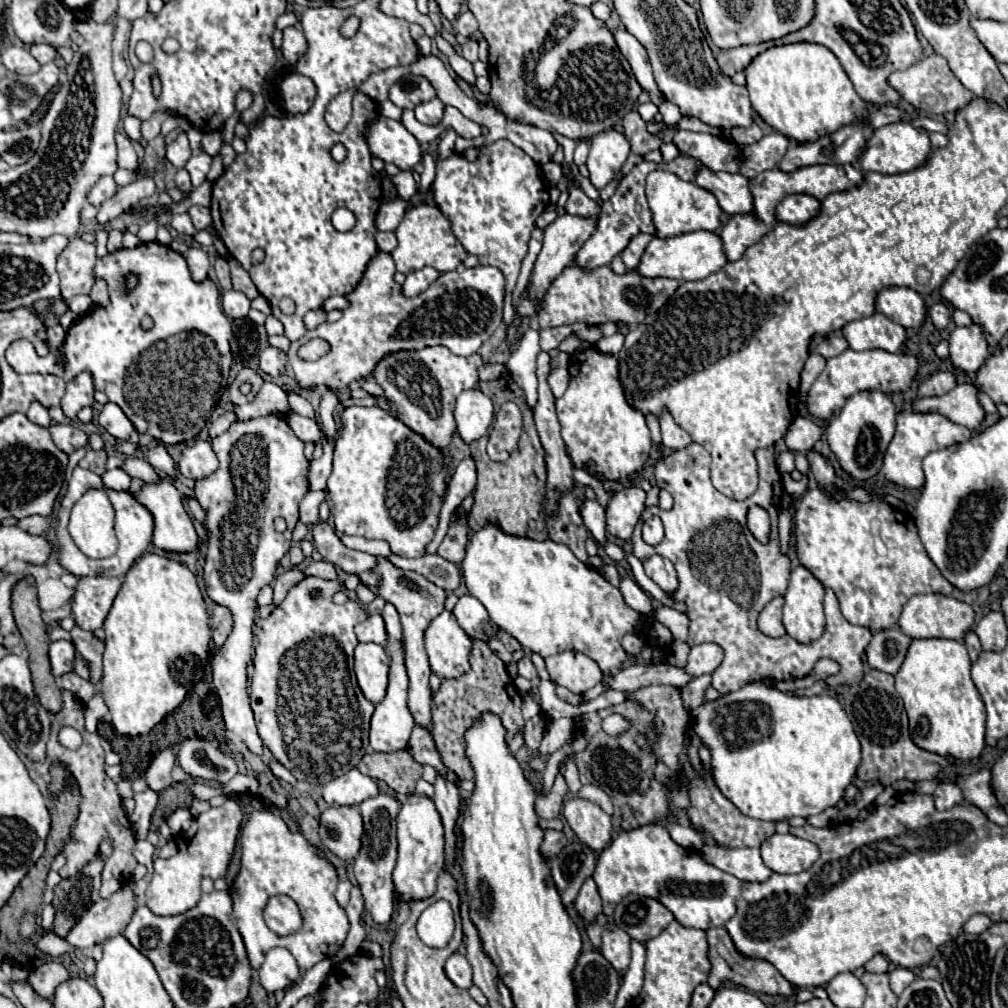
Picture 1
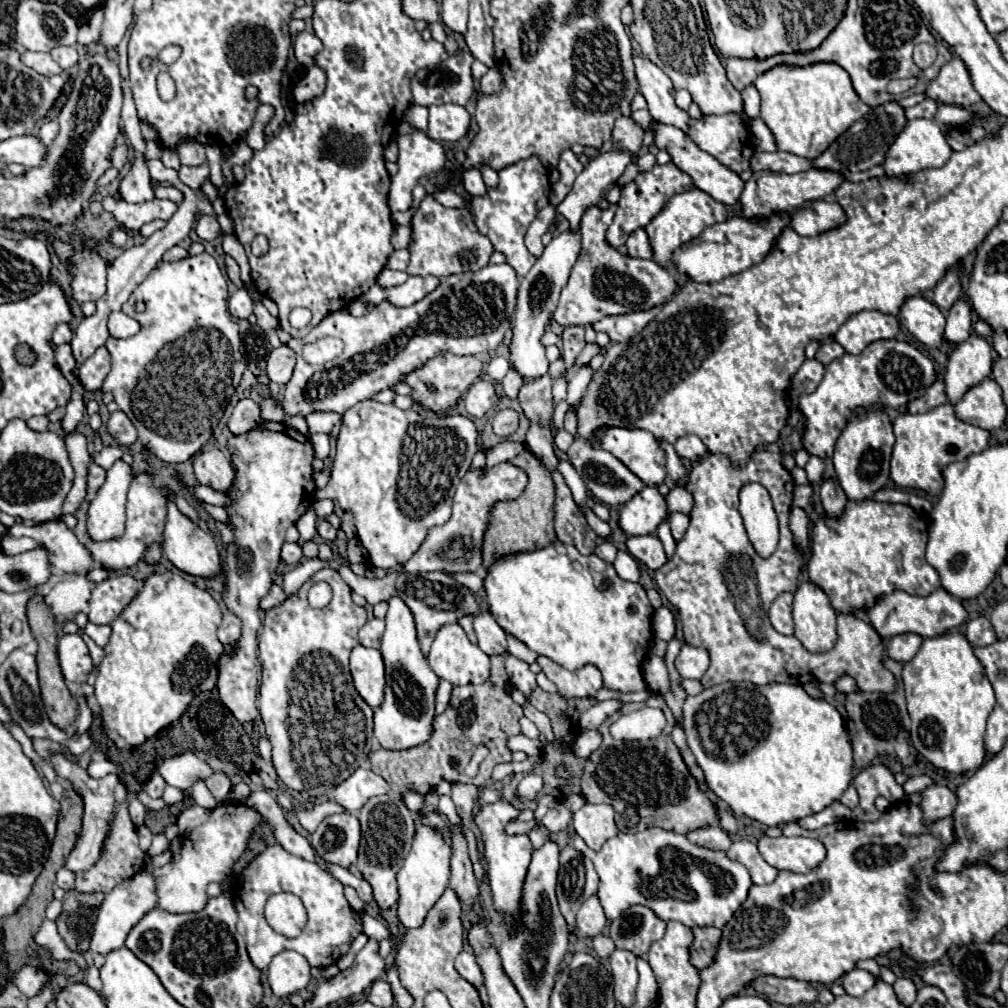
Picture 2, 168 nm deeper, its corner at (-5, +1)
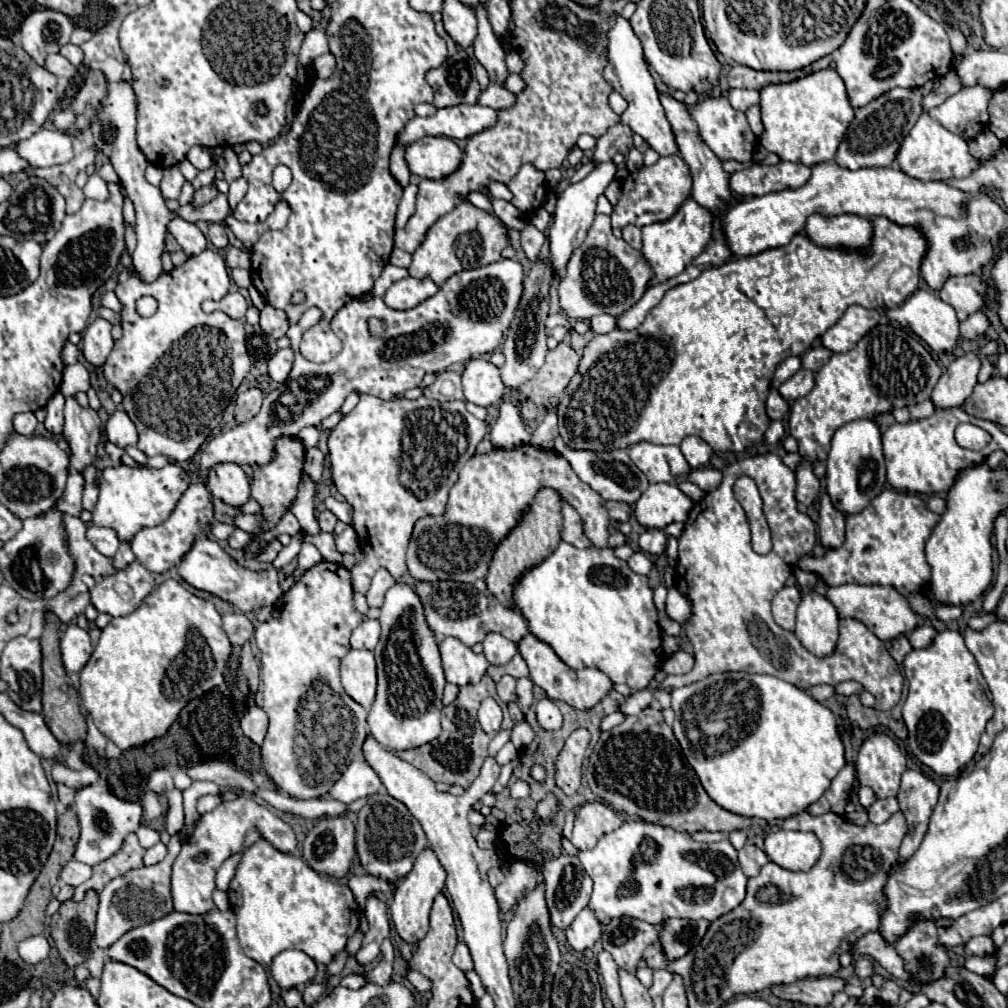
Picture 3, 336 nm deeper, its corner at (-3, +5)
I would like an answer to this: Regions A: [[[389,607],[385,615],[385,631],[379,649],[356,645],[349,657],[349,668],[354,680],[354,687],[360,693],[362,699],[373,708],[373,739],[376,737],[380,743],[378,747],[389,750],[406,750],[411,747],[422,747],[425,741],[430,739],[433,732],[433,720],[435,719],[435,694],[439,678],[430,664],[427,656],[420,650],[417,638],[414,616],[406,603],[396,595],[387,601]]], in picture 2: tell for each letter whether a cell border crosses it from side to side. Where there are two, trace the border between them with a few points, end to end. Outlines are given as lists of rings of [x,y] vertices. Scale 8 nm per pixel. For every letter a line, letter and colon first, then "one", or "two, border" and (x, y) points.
A: two, border (379, 649), (383, 659), (385, 684), (381, 703), (373, 708)

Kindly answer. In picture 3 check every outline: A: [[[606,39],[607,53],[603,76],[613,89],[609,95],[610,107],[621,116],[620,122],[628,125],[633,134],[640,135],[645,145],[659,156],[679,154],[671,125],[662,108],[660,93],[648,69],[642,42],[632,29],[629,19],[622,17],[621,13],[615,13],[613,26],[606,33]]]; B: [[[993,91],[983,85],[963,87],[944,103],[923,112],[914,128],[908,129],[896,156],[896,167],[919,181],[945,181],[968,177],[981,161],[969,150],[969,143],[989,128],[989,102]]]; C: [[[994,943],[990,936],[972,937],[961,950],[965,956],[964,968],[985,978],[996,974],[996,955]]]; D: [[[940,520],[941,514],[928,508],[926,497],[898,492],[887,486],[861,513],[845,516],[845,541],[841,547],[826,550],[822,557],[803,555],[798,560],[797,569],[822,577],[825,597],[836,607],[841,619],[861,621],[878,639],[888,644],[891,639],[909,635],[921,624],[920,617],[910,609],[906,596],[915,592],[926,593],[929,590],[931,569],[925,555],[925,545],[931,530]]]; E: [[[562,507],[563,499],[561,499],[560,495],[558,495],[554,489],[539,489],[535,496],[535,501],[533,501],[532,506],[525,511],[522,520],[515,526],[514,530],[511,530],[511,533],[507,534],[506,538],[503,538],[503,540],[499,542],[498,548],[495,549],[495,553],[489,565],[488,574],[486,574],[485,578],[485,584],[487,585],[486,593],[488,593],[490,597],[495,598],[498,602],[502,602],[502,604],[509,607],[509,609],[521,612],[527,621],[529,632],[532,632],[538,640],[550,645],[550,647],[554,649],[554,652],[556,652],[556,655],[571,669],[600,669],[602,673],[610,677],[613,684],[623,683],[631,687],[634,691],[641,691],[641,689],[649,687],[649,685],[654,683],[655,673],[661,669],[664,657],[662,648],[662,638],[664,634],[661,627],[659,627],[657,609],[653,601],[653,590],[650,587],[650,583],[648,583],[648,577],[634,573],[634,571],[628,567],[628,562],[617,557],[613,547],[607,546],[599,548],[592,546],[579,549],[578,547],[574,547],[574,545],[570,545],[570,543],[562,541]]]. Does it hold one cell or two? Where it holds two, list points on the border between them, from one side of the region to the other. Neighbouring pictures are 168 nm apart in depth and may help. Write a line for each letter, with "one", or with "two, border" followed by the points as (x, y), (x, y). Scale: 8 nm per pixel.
A: two, border (613, 92), (616, 91), (626, 102), (626, 108), (621, 115)
B: two, border (926, 114), (951, 132), (967, 139)
C: two, border (994, 953), (986, 956), (974, 954), (965, 957)
D: two, border (824, 586), (835, 586), (846, 582), (882, 584), (893, 586), (905, 596)
E: two, border (561, 540), (548, 556), (528, 568), (514, 584), (510, 599), (519, 611)

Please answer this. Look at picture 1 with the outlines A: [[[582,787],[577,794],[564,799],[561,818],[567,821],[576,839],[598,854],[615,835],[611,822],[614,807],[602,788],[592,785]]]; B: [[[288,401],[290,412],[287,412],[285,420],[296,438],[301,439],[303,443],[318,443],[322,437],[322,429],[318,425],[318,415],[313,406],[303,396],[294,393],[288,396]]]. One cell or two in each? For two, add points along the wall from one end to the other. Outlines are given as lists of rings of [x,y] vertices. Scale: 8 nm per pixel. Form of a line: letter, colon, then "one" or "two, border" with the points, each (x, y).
A: two, border (573, 796), (593, 801), (611, 816)
B: two, border (290, 411), (292, 410), (300, 415), (316, 420)

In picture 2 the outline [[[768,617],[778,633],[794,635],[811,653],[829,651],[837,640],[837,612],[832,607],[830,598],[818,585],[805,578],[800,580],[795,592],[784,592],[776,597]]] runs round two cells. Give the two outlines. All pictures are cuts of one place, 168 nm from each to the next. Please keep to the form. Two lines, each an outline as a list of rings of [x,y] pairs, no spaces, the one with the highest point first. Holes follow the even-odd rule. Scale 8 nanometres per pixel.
[[[804,579],[793,592],[794,636],[811,653],[832,649],[837,640],[837,612],[818,585]]]
[[[784,592],[778,595],[771,604],[768,617],[772,627],[782,635],[794,635],[792,617],[793,592]]]

